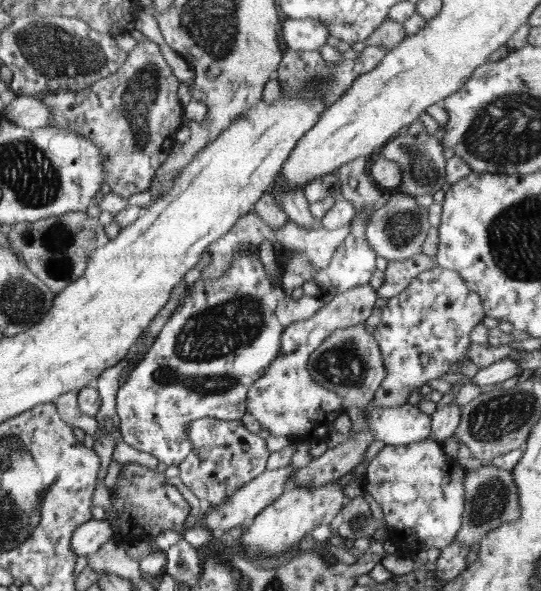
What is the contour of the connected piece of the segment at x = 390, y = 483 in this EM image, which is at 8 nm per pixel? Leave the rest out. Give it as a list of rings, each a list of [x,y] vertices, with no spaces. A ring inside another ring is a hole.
[[[425,439],[408,445],[385,445],[366,469],[364,491],[381,504],[388,524],[388,537],[397,551],[415,553],[423,548],[445,548],[451,544],[462,525],[466,503],[465,476],[467,471],[456,459],[444,453],[443,445]]]

